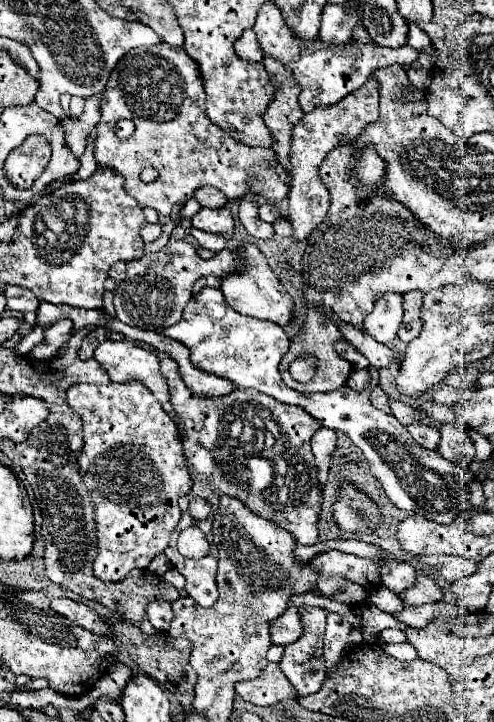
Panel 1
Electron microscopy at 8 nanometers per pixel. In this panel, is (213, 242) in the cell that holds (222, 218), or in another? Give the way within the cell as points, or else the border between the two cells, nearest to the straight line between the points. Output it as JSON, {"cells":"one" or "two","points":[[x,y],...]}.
{"cells":"two","points":[[192,226],[194,226],[196,229],[200,229],[200,231],[206,231],[206,233],[215,233],[216,235],[223,235],[228,240]]}

